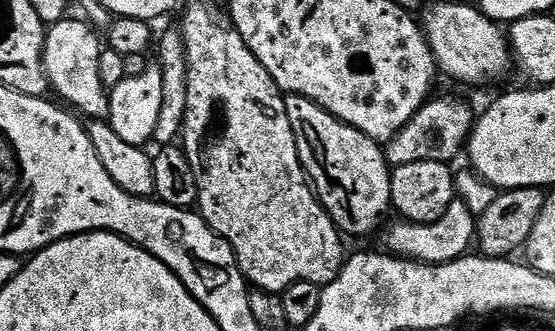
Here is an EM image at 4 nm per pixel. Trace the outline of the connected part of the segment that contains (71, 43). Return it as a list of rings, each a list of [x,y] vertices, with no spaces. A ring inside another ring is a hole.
[[[64,18],[46,29],[47,40],[43,44],[43,69],[47,72],[50,87],[55,88],[68,100],[68,105],[76,104],[80,113],[89,112],[99,118],[108,111],[109,96],[101,78],[99,63],[105,48],[95,37],[96,29],[86,19]],[[71,103],[71,104],[70,104]],[[83,111],[83,112],[82,112]]]

